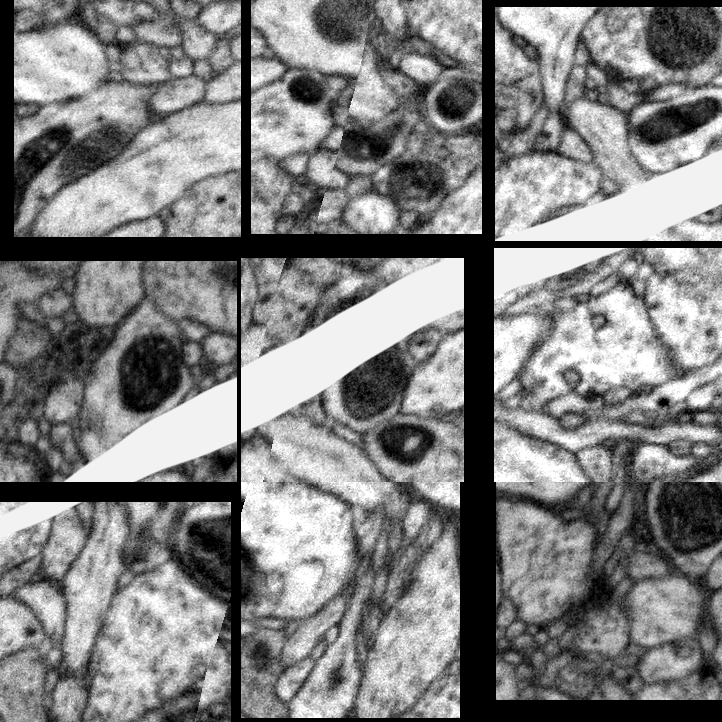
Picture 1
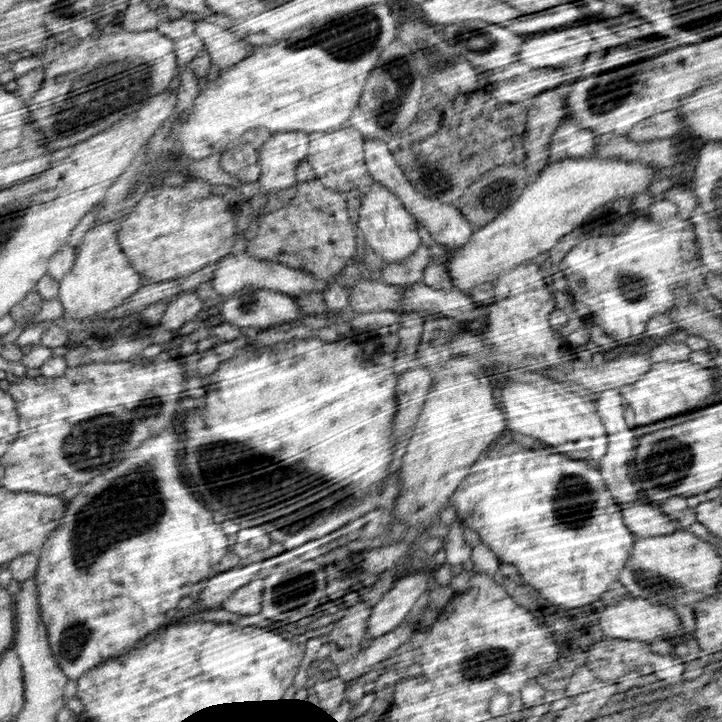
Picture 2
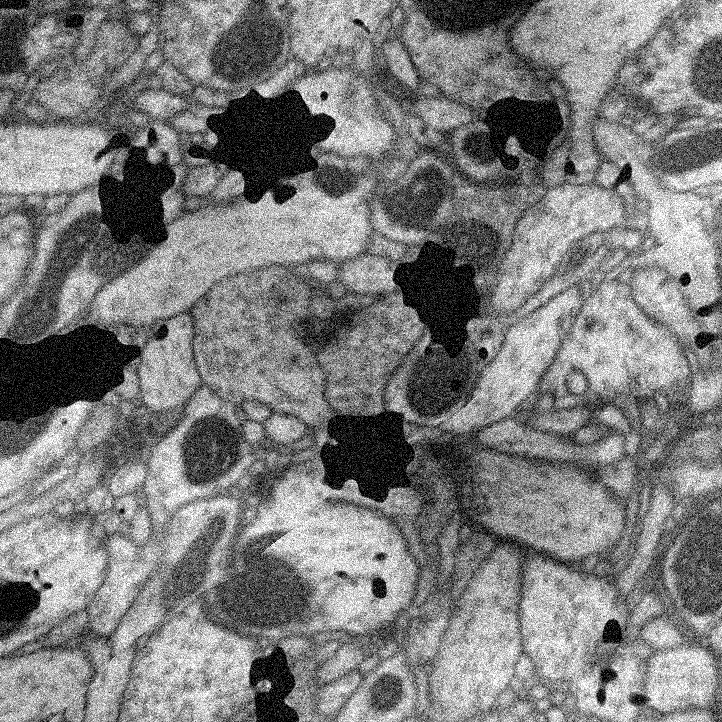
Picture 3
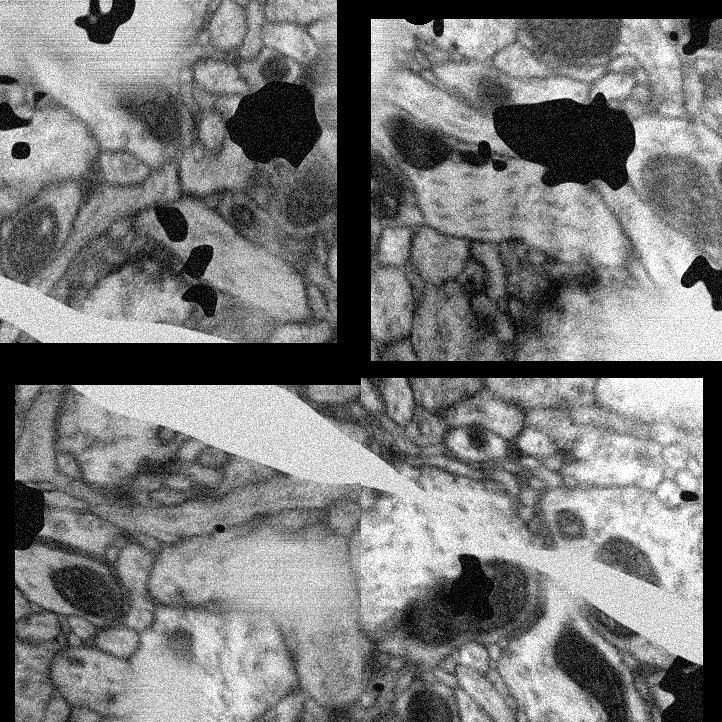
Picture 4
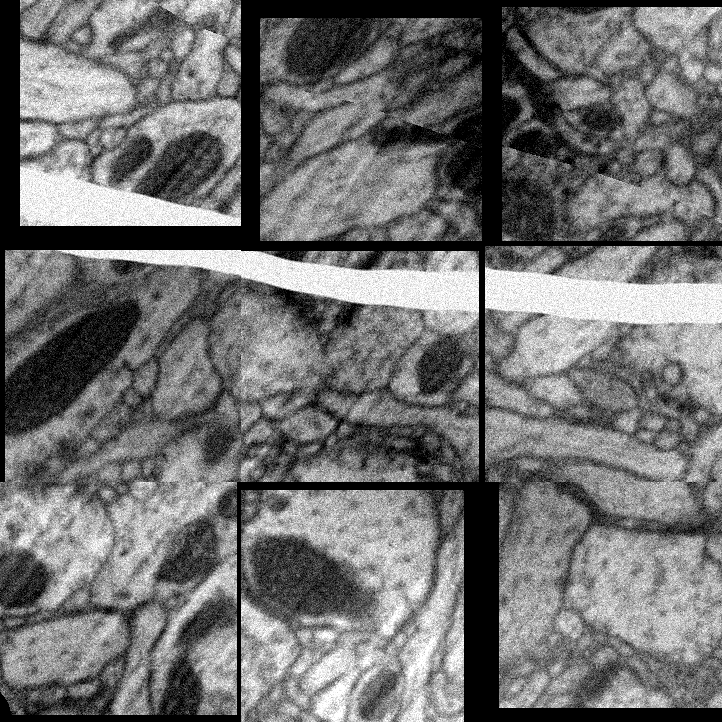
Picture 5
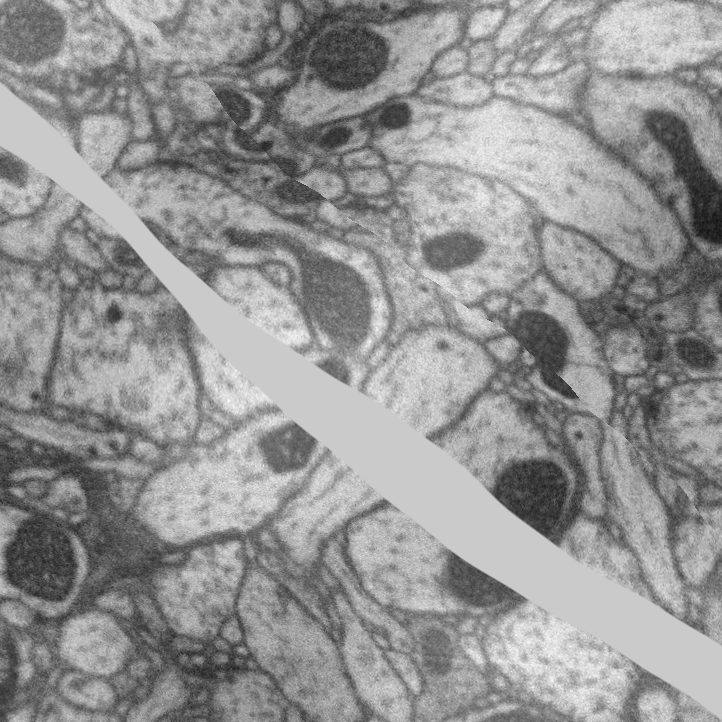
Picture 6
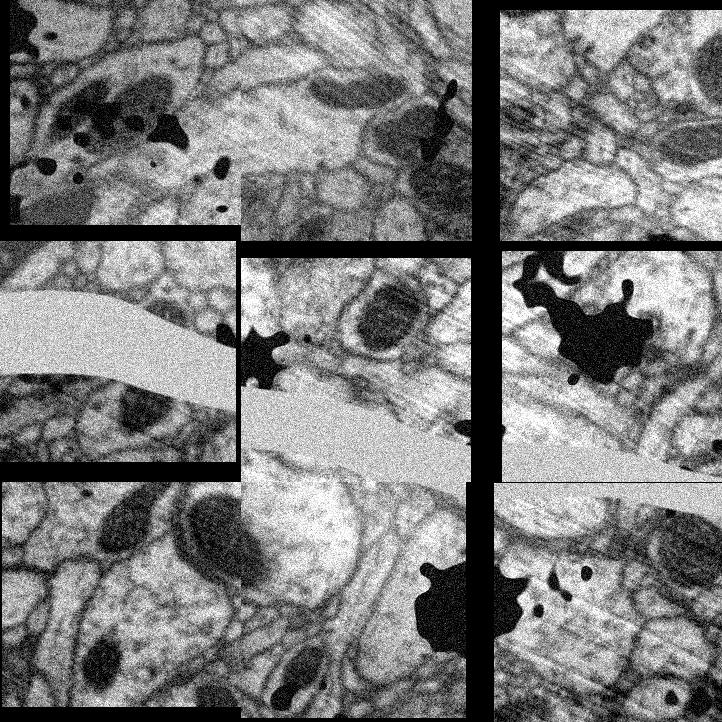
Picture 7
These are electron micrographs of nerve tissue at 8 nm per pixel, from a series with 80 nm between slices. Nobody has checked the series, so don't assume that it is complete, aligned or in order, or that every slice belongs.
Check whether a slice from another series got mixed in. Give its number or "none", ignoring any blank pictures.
none

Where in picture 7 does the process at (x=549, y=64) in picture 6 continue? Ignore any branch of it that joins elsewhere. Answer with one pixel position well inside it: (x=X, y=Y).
(x=164, y=19)

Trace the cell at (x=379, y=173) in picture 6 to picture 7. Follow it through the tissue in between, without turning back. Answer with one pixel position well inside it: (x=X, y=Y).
(x=348, y=190)

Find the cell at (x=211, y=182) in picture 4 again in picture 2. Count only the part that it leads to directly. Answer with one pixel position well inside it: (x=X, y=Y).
(x=568, y=140)

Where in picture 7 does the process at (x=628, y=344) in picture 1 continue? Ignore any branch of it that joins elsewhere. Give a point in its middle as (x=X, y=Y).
(x=659, y=276)

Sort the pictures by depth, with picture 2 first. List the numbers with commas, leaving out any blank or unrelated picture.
2, 4, 5, 7, 3, 1, 6

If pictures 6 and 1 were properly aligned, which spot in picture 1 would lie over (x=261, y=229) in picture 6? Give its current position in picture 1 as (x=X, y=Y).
(x=446, y=223)

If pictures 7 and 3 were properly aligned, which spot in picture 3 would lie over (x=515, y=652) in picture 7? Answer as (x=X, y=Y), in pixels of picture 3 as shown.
(x=553, y=680)

